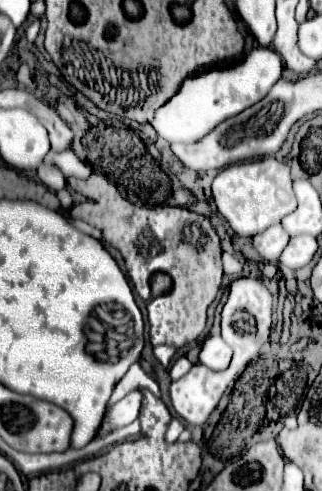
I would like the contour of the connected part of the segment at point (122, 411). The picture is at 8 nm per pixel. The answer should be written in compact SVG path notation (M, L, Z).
M137 387L109 411L107 419L103 421L103 425L99 429L99 435L105 435L115 427L123 427L123 425L129 425L131 421L135 421L139 417L141 401L143 401L143 391L141 391L141 387Z

